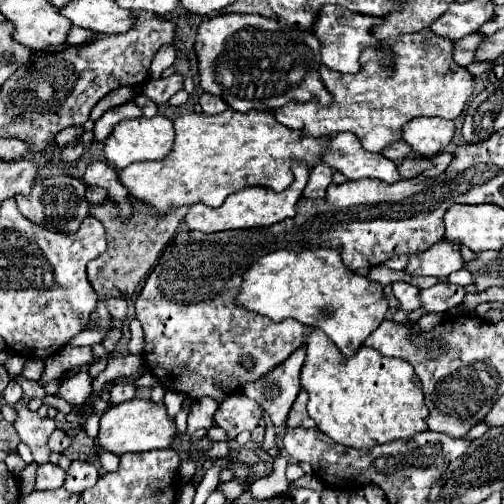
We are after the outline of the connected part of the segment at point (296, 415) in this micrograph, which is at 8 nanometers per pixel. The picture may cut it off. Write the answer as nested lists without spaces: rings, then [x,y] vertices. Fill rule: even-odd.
[[[300,390],[292,410],[290,410],[290,416],[288,416],[288,428],[296,428],[296,426],[302,426],[302,428],[314,428],[314,420],[308,416],[306,412],[306,404],[308,404],[308,392],[306,390]]]

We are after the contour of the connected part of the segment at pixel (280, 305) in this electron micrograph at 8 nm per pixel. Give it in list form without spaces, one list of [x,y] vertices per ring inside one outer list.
[[[314,248],[302,252],[276,250],[262,256],[244,274],[238,304],[276,322],[296,318],[304,326],[320,328],[344,354],[356,354],[366,336],[374,332],[388,312],[382,284],[368,280],[344,266],[340,248]]]

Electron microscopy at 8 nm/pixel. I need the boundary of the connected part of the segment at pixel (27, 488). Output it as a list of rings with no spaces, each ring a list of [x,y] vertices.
[[[32,462],[32,464],[28,464],[28,466],[20,472],[20,492],[22,492],[22,494],[28,494],[28,492],[32,492],[32,490],[34,490],[36,468],[38,468],[38,464],[36,464],[36,462]]]

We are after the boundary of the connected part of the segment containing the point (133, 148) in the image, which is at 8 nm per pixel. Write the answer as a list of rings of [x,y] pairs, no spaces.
[[[154,116],[154,118],[134,118],[120,122],[114,132],[104,142],[104,156],[114,168],[124,168],[140,160],[162,160],[174,148],[174,124],[168,116]]]

